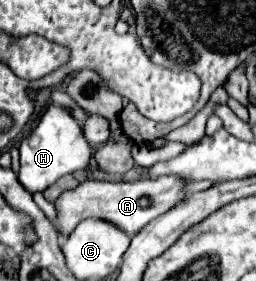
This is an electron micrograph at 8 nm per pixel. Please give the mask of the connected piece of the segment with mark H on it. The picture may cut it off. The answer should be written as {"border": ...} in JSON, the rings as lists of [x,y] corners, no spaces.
{"border":[[[50,104],[42,114],[34,132],[22,140],[20,144],[20,174],[18,180],[28,192],[44,192],[58,178],[72,174],[76,170],[84,170],[90,164],[90,156],[94,148],[88,144],[82,132],[82,124],[72,116],[72,110]]]}

